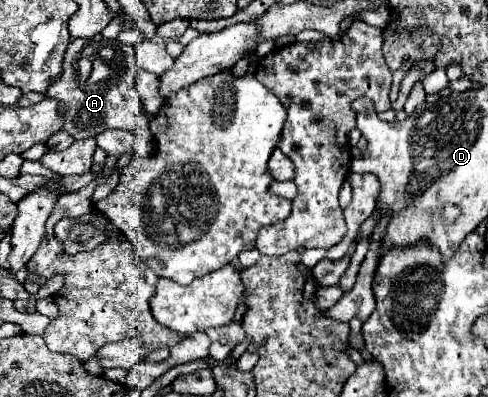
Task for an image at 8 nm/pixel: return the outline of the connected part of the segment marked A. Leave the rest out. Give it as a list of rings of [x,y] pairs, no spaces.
[[[102,34],[92,38],[72,40],[66,48],[62,74],[50,84],[48,96],[64,104],[64,132],[74,140],[98,136],[108,128],[132,130],[136,136],[136,156],[150,156],[154,152],[154,138],[148,120],[142,114],[142,102],[134,90],[134,78],[140,70],[134,46],[108,40]]]

